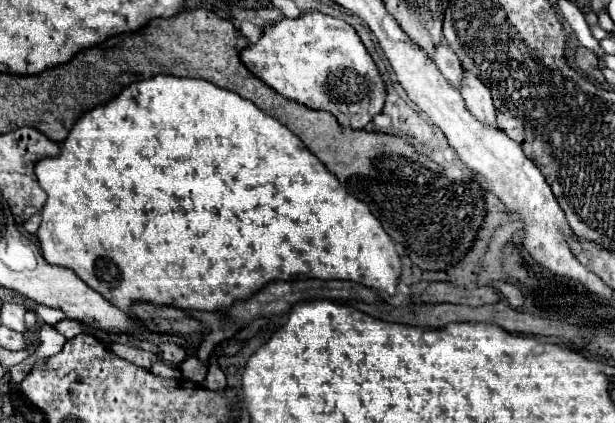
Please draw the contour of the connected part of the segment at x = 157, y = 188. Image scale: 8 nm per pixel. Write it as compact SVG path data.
M154 75L150 79L142 79L138 83L132 83L130 87L124 87L120 95L116 95L114 99L110 99L110 103L106 103L106 107L94 107L94 111L86 111L86 115L82 115L82 119L78 119L78 123L74 123L74 127L70 129L70 135L66 137L66 143L60 145L60 153L56 157L42 157L38 159L38 165L34 167L36 171L36 177L38 177L38 183L40 187L44 189L44 193L48 195L42 211L40 211L40 217L42 217L42 223L40 223L40 229L36 233L38 237L38 243L40 243L40 249L42 249L42 255L44 259L50 263L50 265L60 265L60 267L68 267L72 269L86 285L90 285L94 291L98 291L102 297L106 297L110 303L114 303L118 309L130 313L130 303L134 301L152 301L152 303L158 303L158 305L174 305L178 309L200 309L200 311L222 311L222 309L228 309L236 299L246 299L250 295L254 295L262 285L266 285L268 281L274 281L274 279L284 279L284 281L290 281L290 279L296 279L296 277L316 277L316 279L348 279L348 281L356 281L356 283L362 283L366 287L372 287L376 291L384 291L388 295L394 295L396 293L396 283L398 283L398 277L400 277L400 257L394 249L394 241L390 239L390 235L382 229L382 225L378 223L378 219L370 213L370 209L366 205L362 205L358 199L354 199L352 195L346 193L346 189L340 187L338 179L300 143L298 137L294 137L294 133L290 133L282 123L278 123L274 117L266 115L262 109L254 107L254 103L242 99L240 95L236 93L230 93L226 89L220 89L216 85L212 85L210 81L204 81L204 79L186 79L186 77L174 77L174 75Z

